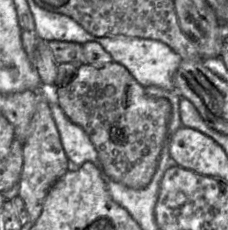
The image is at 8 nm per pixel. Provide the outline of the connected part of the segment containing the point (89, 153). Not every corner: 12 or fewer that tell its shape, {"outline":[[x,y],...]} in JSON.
{"outline":[[49,105],[70,166],[91,162],[104,173],[86,132]]}

